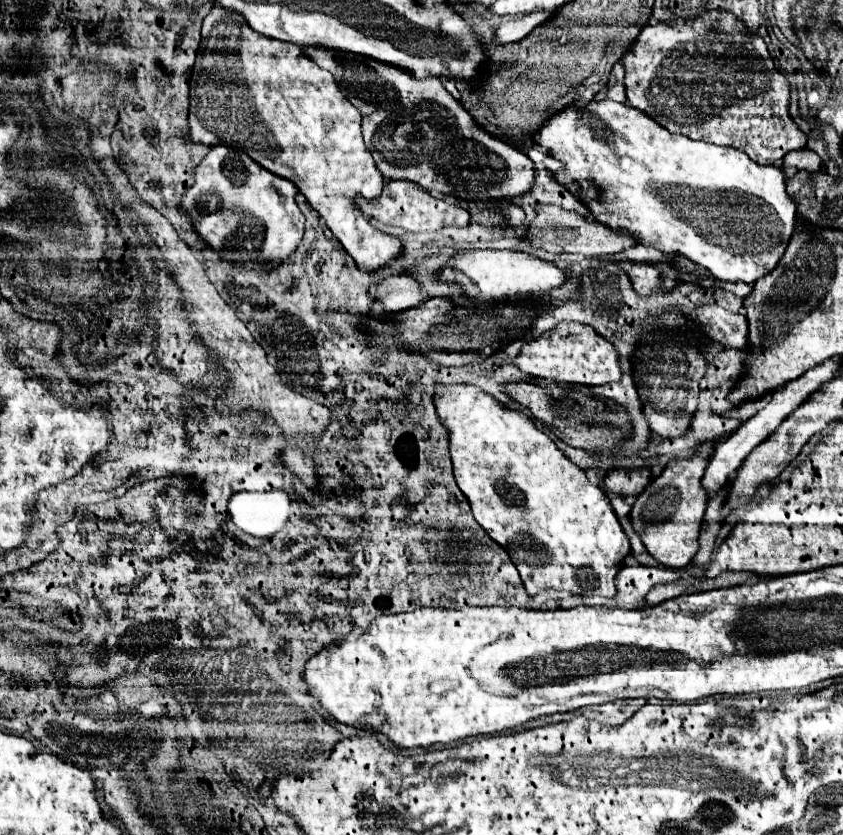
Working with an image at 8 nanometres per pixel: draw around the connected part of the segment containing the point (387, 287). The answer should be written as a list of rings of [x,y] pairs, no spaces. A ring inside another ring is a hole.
[[[390,275],[382,279],[378,287],[374,287],[374,297],[392,313],[418,307],[424,301],[418,281],[408,275]]]

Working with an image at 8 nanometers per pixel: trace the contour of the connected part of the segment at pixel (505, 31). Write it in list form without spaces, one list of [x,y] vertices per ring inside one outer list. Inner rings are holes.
[[[536,11],[530,15],[524,15],[520,19],[512,19],[508,23],[502,23],[496,29],[496,39],[500,43],[512,43],[512,41],[522,41],[528,33],[534,31],[534,27],[550,21],[556,15],[556,11]]]

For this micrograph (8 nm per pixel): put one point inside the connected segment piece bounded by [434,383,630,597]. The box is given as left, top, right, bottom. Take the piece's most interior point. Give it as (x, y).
(526, 494)

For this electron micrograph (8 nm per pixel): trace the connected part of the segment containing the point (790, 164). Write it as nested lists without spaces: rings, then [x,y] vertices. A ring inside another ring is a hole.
[[[798,149],[798,151],[792,151],[788,153],[784,159],[782,159],[782,165],[780,165],[784,171],[786,169],[798,169],[798,171],[812,171],[816,173],[820,169],[820,157],[808,149]]]

